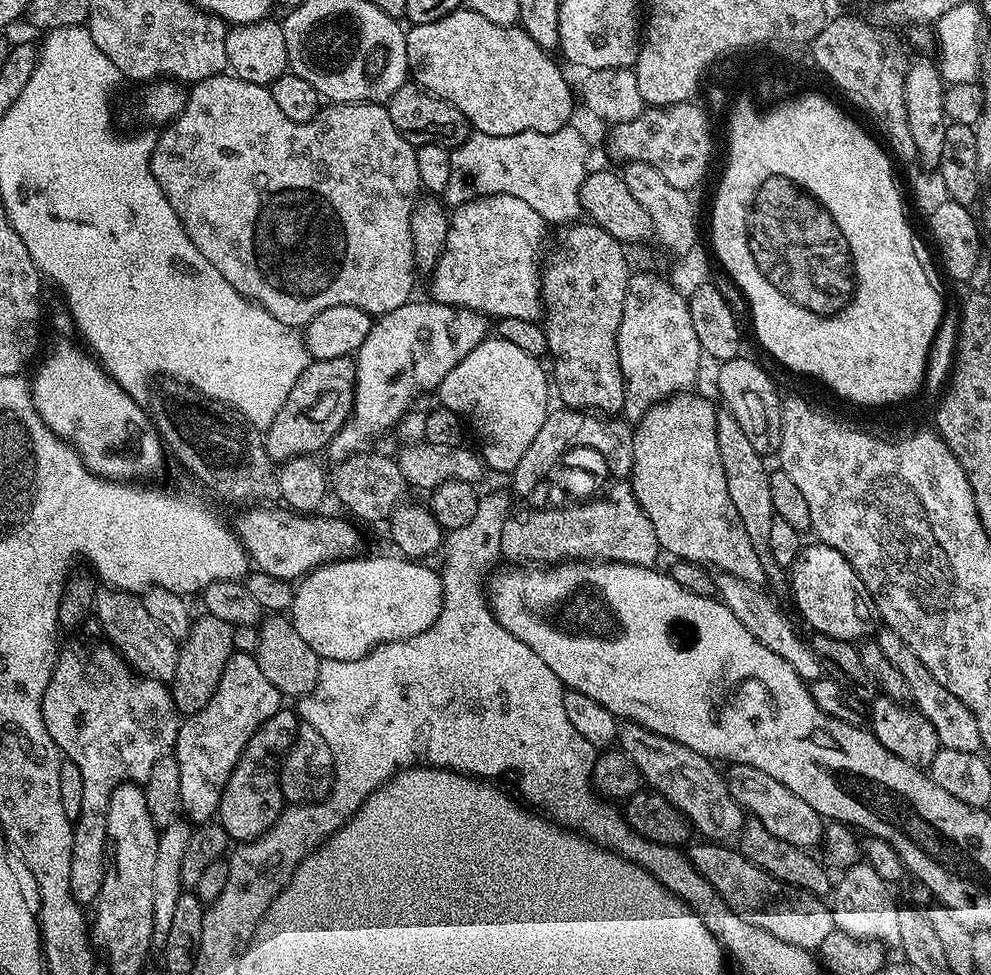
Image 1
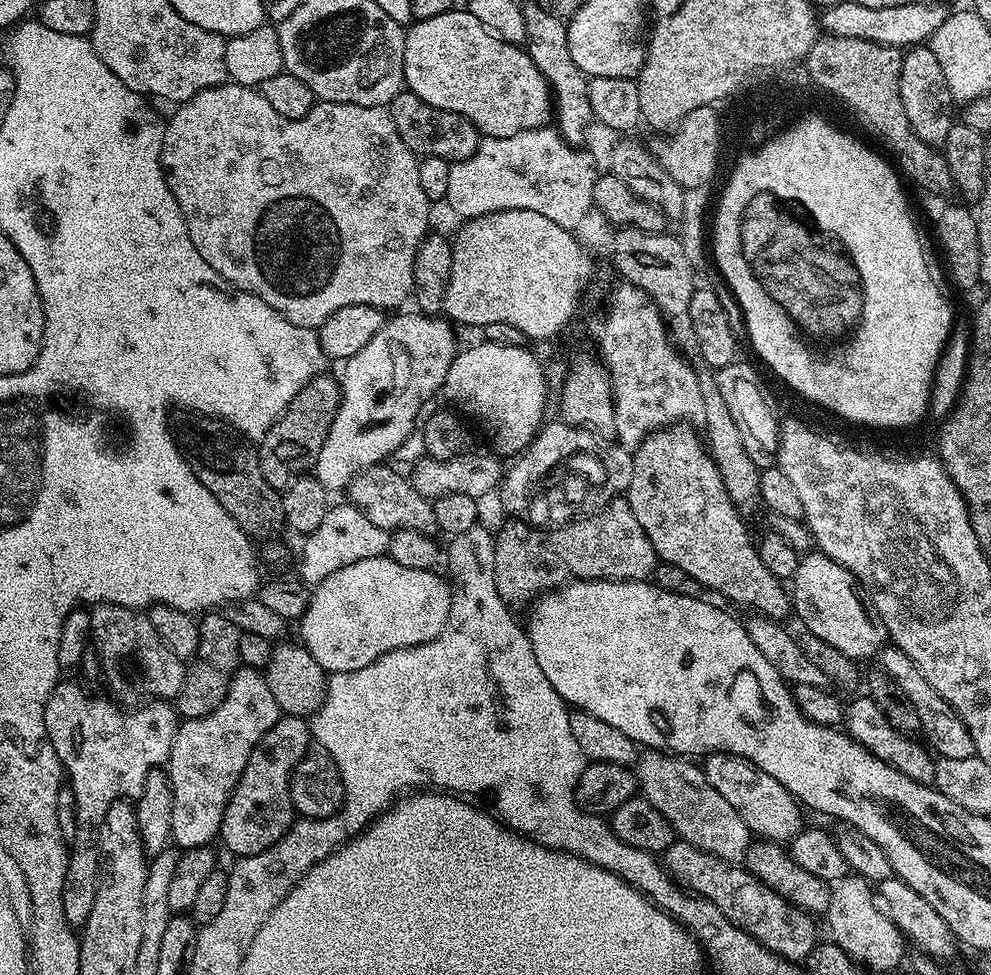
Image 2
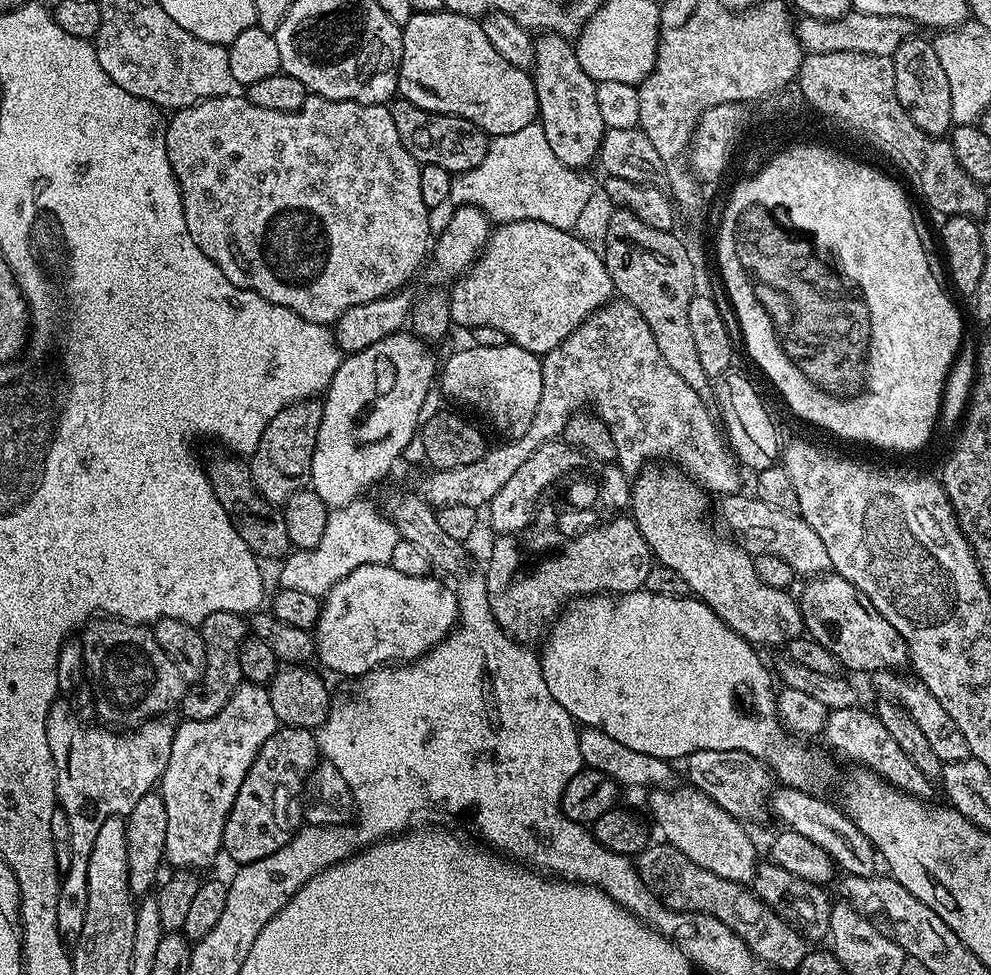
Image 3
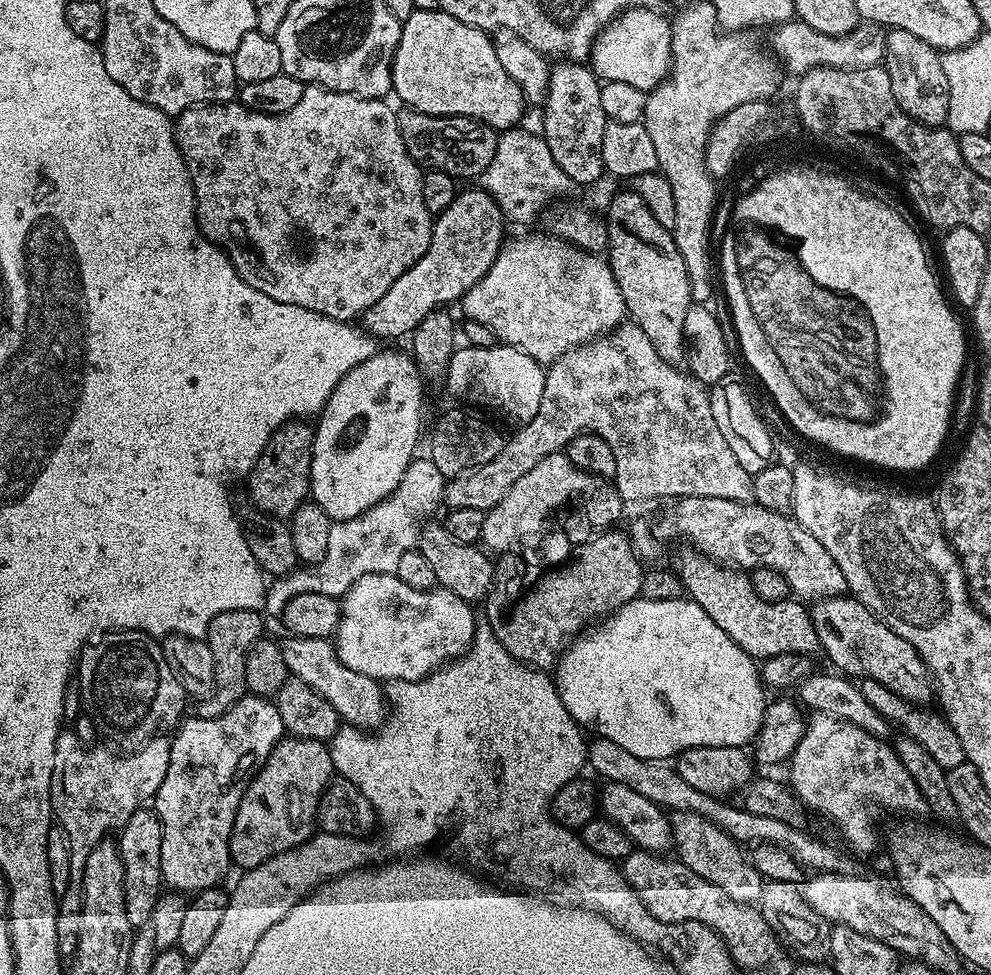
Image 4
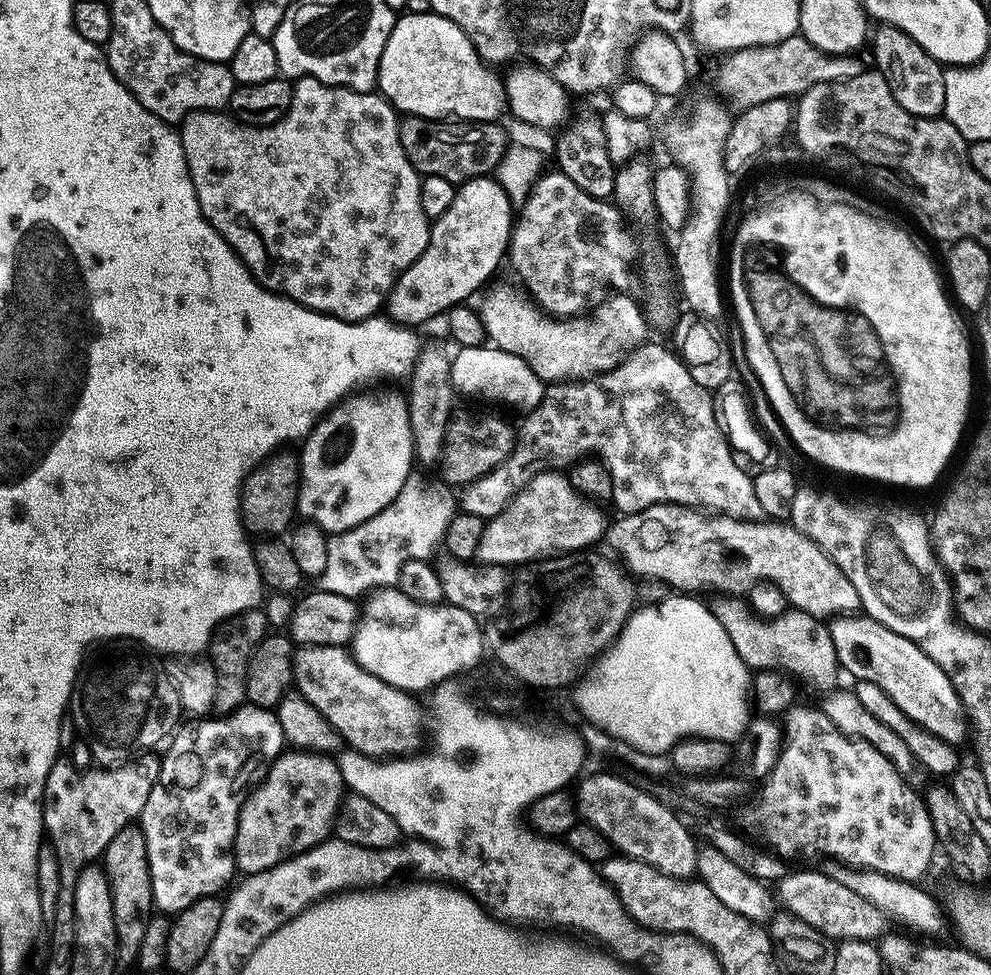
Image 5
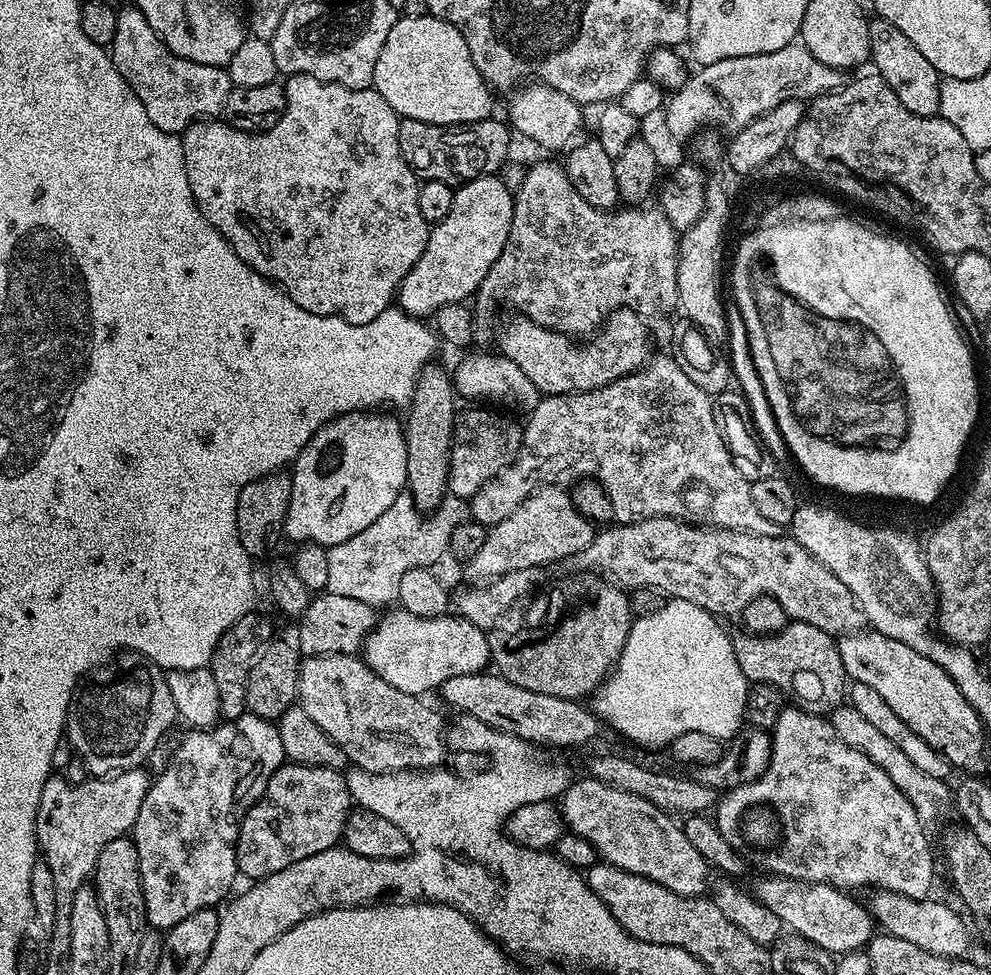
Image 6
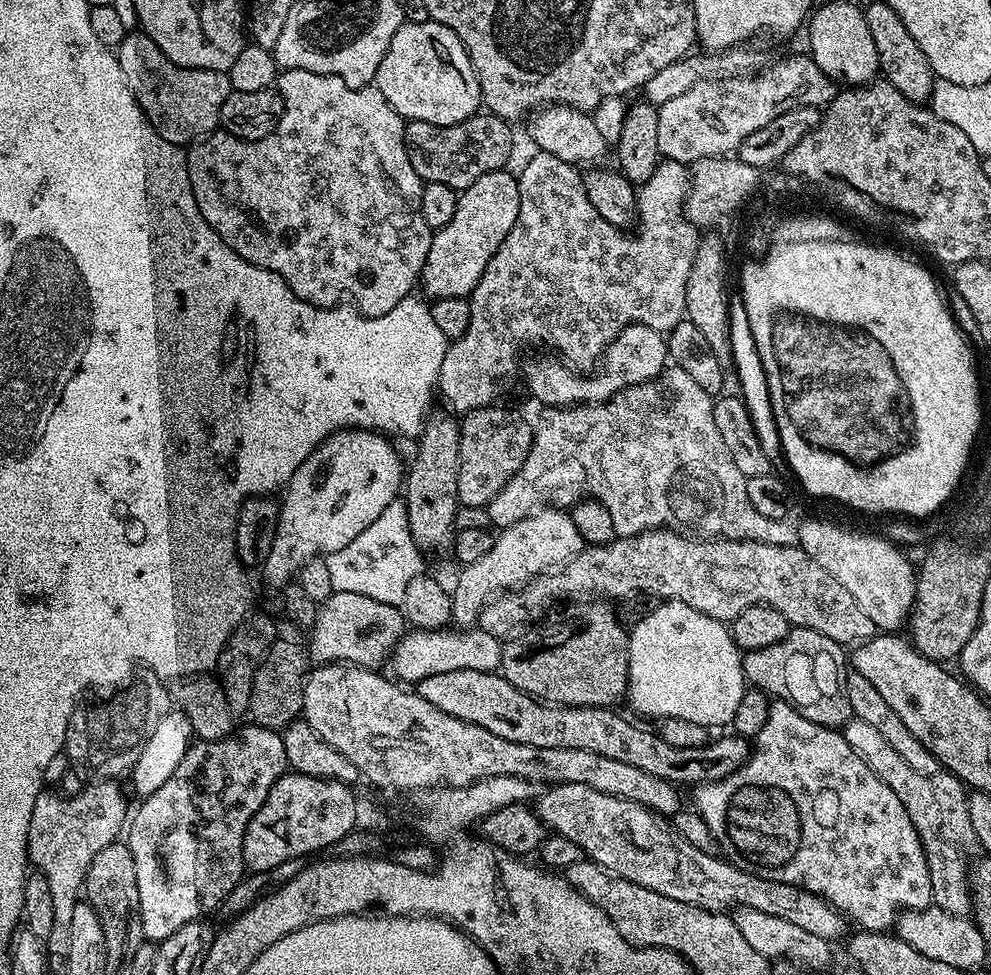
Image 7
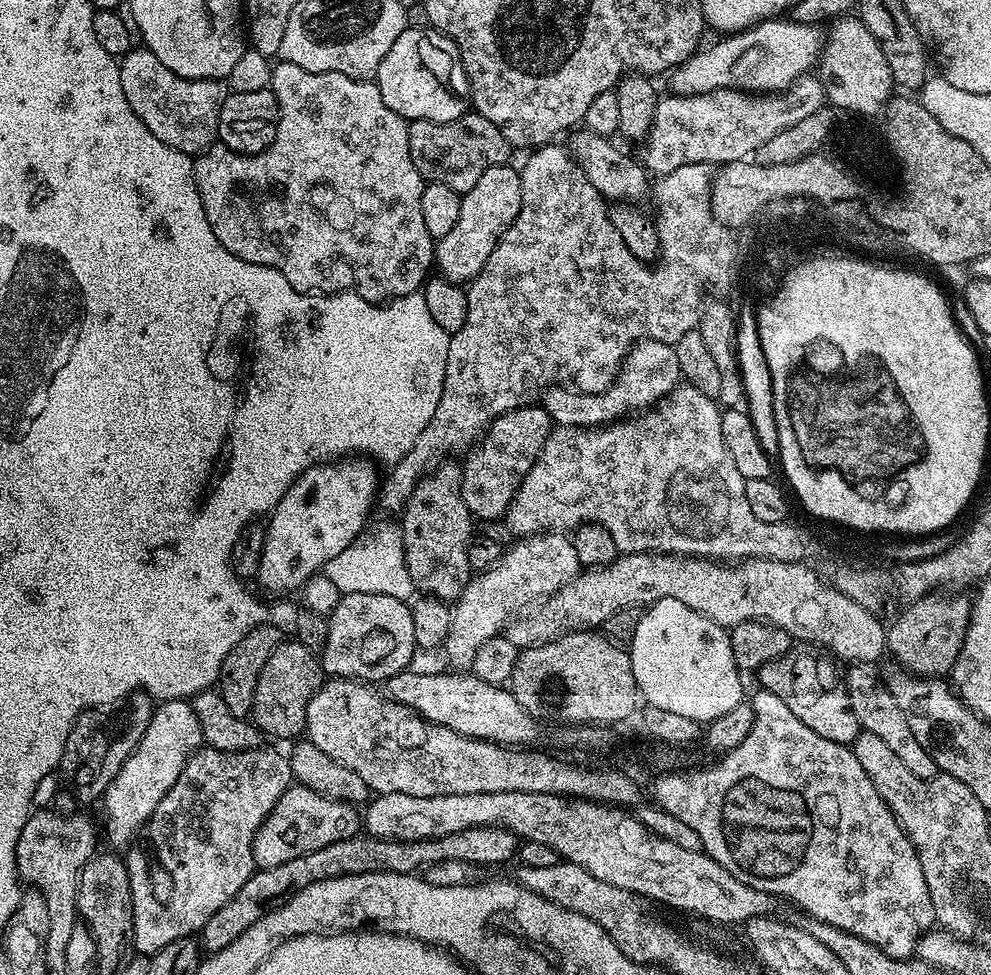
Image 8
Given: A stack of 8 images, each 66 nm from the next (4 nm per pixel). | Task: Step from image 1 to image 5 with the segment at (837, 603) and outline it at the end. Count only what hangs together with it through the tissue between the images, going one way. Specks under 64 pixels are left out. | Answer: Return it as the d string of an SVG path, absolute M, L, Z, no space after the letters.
M845 614L827 621L830 642L836 651L836 663L852 675L853 681L874 682L890 694L890 702L918 726L942 738L947 744L960 746L969 733L964 708L950 678L910 638L894 634L882 622L867 614Z

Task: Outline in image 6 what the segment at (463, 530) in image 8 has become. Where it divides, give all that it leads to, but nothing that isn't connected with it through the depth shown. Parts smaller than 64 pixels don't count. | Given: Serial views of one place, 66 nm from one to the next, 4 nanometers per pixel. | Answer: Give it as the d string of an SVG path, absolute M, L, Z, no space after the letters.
M426 366L420 372L416 389L412 395L410 411L406 419L408 437L408 483L416 506L424 512L437 509L448 492L448 467L452 435L456 425L458 411L458 393L454 387L453 377L444 368Z

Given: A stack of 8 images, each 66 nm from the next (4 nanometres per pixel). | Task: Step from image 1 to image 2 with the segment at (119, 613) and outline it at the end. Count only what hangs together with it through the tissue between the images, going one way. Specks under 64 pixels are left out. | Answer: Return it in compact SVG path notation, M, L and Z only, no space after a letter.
M97 604L91 609L91 643L94 652L104 659L104 680L108 683L111 699L124 706L139 706L145 702L175 701L184 685L185 661L180 660L158 638L143 611L118 606Z

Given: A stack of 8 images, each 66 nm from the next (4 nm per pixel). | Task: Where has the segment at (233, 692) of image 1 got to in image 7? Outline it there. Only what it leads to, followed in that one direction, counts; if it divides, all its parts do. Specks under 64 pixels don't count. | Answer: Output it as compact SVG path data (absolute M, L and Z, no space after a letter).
M247 727L241 732L240 729L233 731L232 735L224 737L222 740L197 739L186 750L182 762L178 762L178 770L174 770L174 774L170 774L167 782L158 786L158 790L154 794L145 797L140 802L141 806L137 812L135 809L131 813L130 823L126 828L126 843L130 854L134 854L134 871L138 873L138 902L140 903L140 917L142 918L145 941L159 942L170 938L170 934L174 934L174 930L182 930L182 926L186 926L186 922L194 922L207 917L209 915L207 912L212 912L215 908L217 911L223 905L224 899L230 894L230 890L234 890L237 882L244 879L246 875L244 855L242 854L242 842L246 834L246 826L250 822L250 818L254 818L254 814L260 809L262 802L266 802L266 794L270 790L270 786L274 786L274 782L278 782L278 778L289 771L283 735L279 731L266 728Z

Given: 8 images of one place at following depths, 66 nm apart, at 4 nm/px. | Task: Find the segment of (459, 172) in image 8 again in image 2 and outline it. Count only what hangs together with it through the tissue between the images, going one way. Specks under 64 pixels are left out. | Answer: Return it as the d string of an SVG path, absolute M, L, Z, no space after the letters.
M401 90L390 105L392 121L406 146L417 157L434 156L446 158L449 162L470 158L482 139L479 128L475 128L462 114L450 110L438 110L438 106L430 106L430 102L422 102L418 94Z

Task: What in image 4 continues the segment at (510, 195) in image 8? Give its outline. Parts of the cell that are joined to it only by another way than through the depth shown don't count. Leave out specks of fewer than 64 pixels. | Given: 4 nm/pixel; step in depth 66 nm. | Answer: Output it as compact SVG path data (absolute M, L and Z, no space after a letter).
M480 186L468 188L465 192L464 189L457 191L454 202L450 202L450 206L446 206L446 210L442 210L435 217L426 254L422 254L422 258L418 258L418 262L414 262L414 266L410 266L410 270L406 270L406 274L402 274L402 278L398 278L398 282L390 286L390 290L386 290L386 294L382 294L382 298L378 298L374 306L364 311L364 331L380 342L396 340L399 336L407 337L418 326L418 322L426 318L426 314L455 305L464 297L466 290L470 290L470 286L474 286L474 282L478 282L478 278L482 278L486 270L490 270L494 258L500 253L501 244L505 243L504 228L506 221L499 210L498 202L491 194Z

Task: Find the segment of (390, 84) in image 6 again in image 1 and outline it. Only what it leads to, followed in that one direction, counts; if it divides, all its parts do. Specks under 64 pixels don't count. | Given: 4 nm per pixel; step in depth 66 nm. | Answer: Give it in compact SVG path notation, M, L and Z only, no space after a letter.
M463 6L438 22L413 24L406 32L411 79L462 110L469 125L482 134L538 131L550 135L570 124L574 88L548 56L523 28L495 24Z

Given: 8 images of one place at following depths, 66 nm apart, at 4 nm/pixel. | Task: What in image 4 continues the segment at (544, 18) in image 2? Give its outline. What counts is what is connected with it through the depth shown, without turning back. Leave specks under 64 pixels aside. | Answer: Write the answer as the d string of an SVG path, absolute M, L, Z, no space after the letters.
M556 62L548 74L548 93L544 95L542 137L566 177L573 185L592 184L605 175L602 162L602 134L609 118L602 110L601 81L591 67L580 62Z

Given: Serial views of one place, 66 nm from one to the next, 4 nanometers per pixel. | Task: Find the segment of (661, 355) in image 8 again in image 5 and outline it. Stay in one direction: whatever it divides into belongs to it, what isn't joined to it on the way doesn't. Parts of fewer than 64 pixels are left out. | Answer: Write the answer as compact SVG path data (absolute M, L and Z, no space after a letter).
M495 284L483 293L484 301L478 304L489 341L510 354L518 354L545 382L575 382L608 372L639 344L645 343L644 335L650 332L641 305L628 296L620 296L624 294L606 297L587 315L557 318L545 312L527 291L519 292L512 284Z

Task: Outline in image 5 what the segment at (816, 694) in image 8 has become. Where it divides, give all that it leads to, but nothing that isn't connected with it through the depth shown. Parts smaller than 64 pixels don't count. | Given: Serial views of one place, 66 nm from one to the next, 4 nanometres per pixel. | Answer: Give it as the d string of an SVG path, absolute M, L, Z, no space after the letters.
M720 594L715 599L716 601L711 601L710 604L714 618L718 618L718 622L722 622L722 630L726 630L726 634L730 634L730 642L734 642L734 650L738 650L738 658L742 658L742 662L749 670L765 668L766 670L787 672L789 676L799 678L801 681L804 679L810 687L820 688L819 690L832 690L837 687L836 651L834 650L834 644L830 642L827 623L821 622L817 617L810 614L795 610L789 610L767 618L758 616L748 605L747 599L736 594Z

